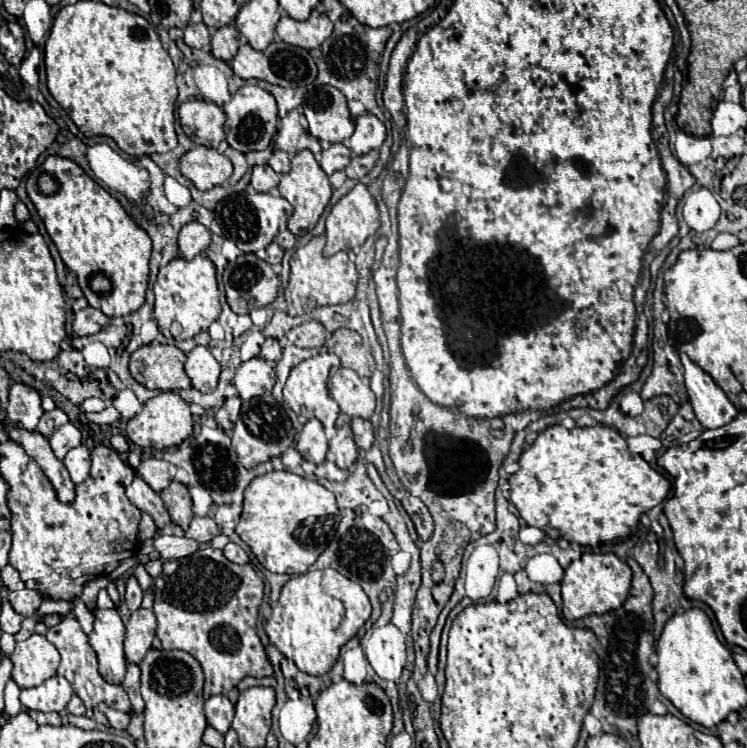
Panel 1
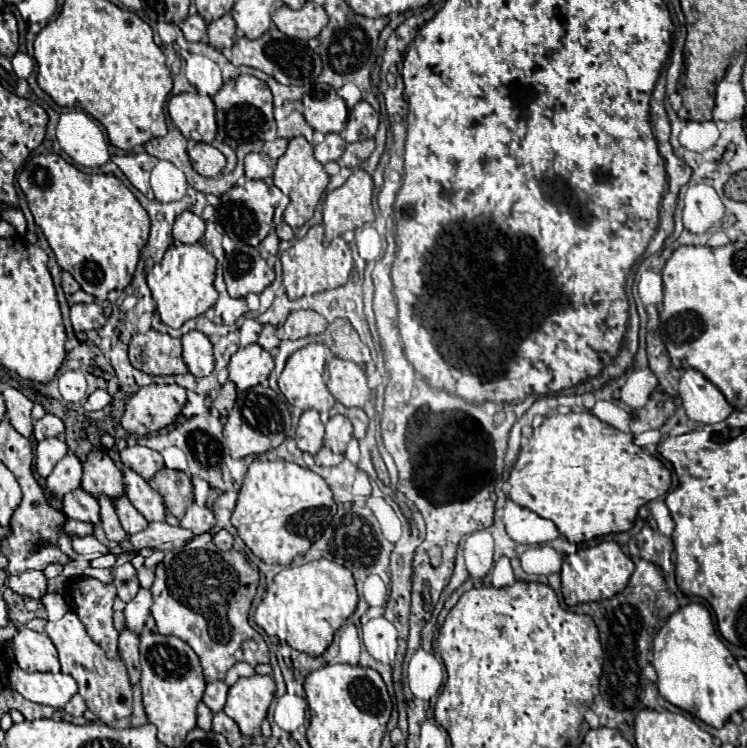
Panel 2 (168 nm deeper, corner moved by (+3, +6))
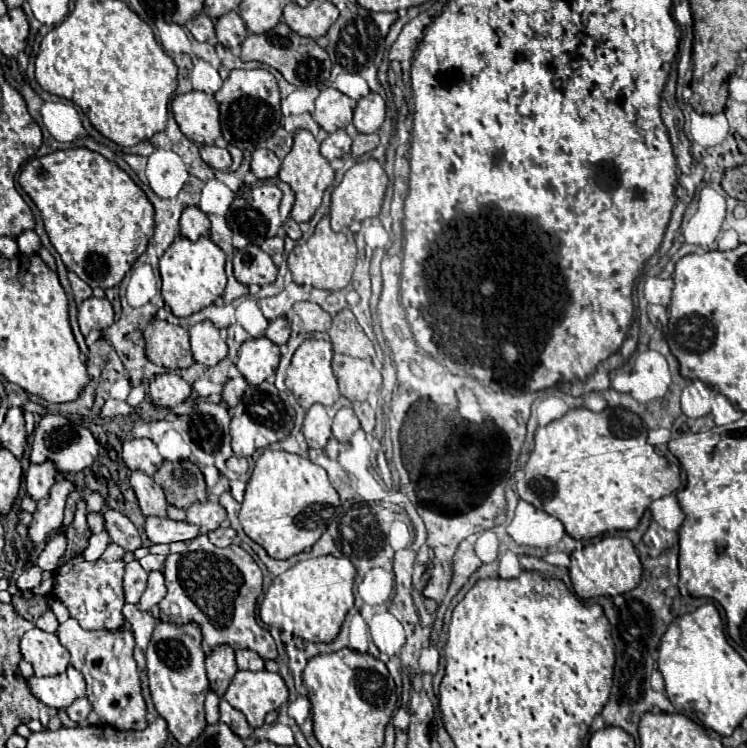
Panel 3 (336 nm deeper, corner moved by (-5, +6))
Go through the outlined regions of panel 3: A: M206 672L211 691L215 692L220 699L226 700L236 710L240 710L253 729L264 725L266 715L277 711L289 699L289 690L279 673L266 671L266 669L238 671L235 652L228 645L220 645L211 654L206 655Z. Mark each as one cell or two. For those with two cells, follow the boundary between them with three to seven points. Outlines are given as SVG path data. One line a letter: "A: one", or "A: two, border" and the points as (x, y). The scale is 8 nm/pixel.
A: two, border (239, 671), (231, 680), (223, 694), (223, 698)

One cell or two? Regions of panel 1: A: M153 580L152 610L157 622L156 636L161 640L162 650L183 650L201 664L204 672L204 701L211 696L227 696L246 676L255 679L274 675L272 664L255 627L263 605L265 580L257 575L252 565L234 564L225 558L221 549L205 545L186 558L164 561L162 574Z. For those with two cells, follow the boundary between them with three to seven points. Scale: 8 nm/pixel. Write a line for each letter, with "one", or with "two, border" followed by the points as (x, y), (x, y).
A: one

